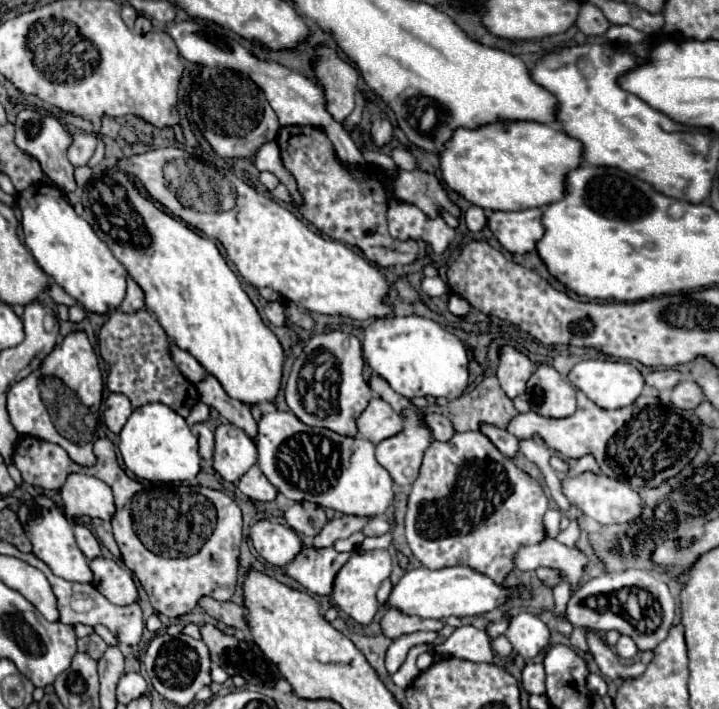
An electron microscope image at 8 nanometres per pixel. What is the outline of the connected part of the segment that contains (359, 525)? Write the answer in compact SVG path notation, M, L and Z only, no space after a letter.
M341 516L341 518L333 518L325 524L325 528L311 540L313 546L321 548L321 546L333 546L335 540L339 538L349 538L351 534L363 530L363 526L369 522L371 518L355 518L355 516Z

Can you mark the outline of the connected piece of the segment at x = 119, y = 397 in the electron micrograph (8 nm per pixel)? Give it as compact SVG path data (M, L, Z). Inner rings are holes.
M109 394L109 398L105 400L105 412L103 412L103 420L107 424L107 428L115 434L121 432L121 428L125 426L127 418L131 416L133 408L127 396L123 394Z

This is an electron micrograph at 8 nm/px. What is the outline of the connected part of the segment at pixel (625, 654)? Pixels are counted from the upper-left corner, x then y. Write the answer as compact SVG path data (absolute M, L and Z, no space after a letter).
M621 636L617 640L615 648L617 648L617 656L621 656L621 658L633 658L637 654L637 646L629 636Z

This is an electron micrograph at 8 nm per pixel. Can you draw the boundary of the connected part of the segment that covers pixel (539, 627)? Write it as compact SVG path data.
M521 612L511 618L509 628L505 632L509 642L513 644L513 652L527 658L535 658L549 646L549 628L541 622L539 616Z

